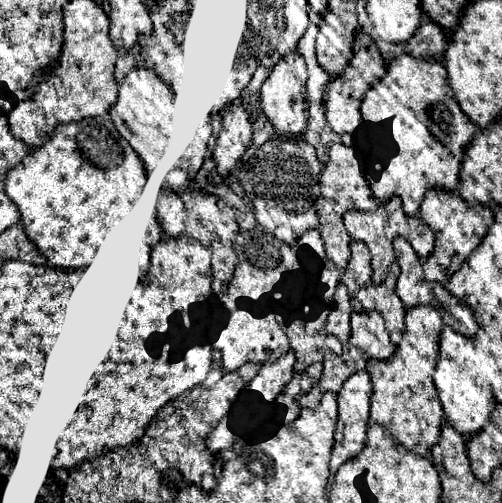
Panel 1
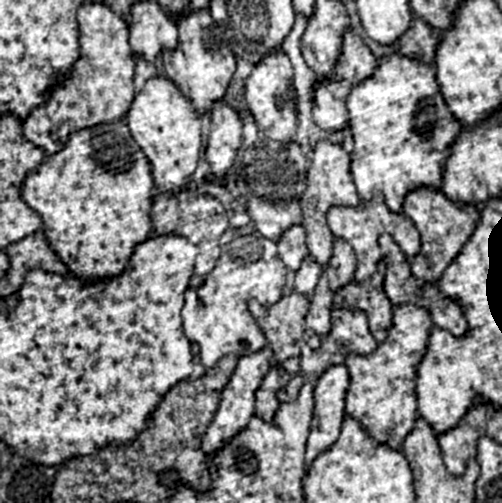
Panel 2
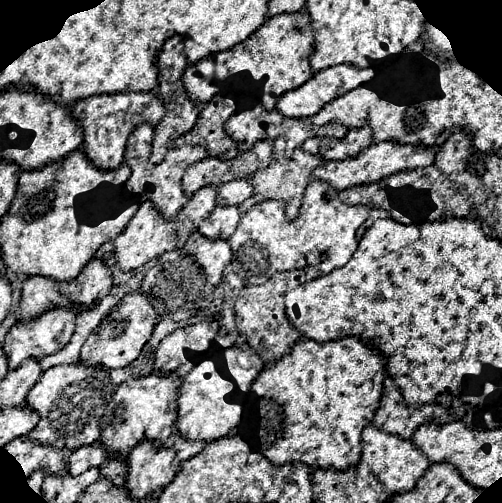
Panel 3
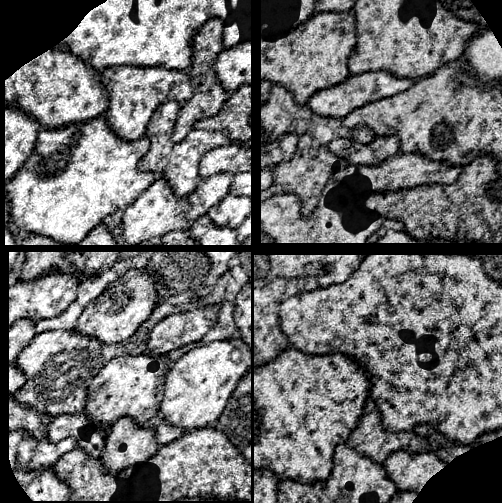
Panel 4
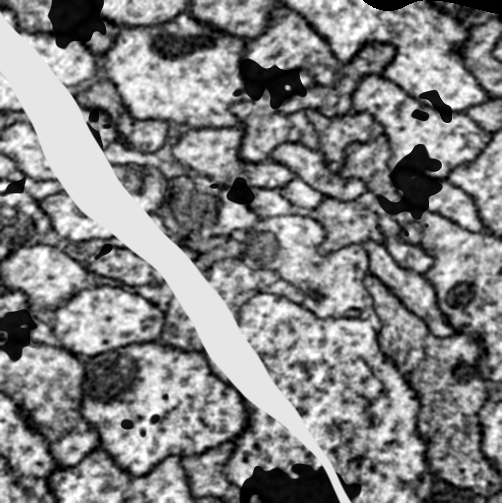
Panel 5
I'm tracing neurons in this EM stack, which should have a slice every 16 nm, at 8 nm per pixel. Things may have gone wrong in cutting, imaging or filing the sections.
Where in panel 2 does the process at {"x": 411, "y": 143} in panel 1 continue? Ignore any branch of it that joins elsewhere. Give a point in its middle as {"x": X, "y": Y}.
{"x": 403, "y": 131}

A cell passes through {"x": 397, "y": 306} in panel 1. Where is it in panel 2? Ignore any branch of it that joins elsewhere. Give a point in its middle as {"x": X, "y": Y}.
{"x": 370, "y": 297}

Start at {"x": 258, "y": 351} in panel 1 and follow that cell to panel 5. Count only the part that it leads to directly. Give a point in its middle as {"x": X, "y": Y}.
{"x": 287, "y": 244}

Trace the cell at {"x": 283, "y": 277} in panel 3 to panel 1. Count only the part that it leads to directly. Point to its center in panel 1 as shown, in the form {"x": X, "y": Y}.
{"x": 207, "y": 219}

